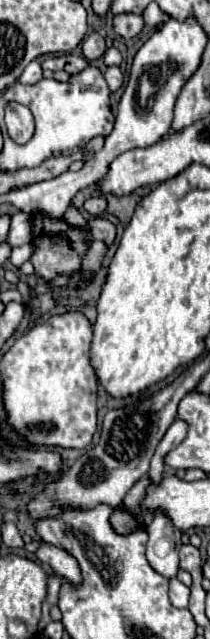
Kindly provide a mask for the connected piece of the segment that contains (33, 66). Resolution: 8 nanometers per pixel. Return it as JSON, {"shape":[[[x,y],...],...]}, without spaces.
{"shape":[[[33,60],[33,62],[23,70],[19,82],[21,82],[21,84],[35,84],[35,82],[39,82],[41,78],[43,78],[43,74],[41,74],[41,64],[39,64],[37,60]]]}

